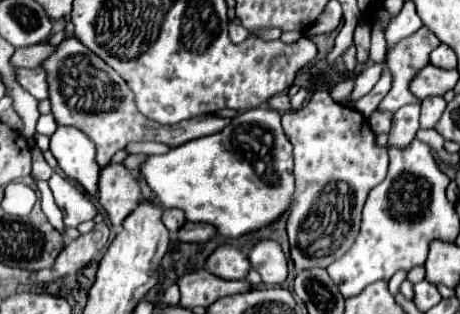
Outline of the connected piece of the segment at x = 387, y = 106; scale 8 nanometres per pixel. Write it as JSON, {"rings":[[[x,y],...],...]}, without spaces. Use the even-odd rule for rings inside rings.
{"rings":[[[423,26],[417,34],[405,38],[405,42],[399,42],[387,52],[387,68],[393,74],[393,88],[383,98],[379,106],[381,110],[397,112],[405,104],[421,104],[421,100],[409,92],[409,82],[417,76],[421,66],[429,64],[429,54],[439,44],[439,38]]]}

